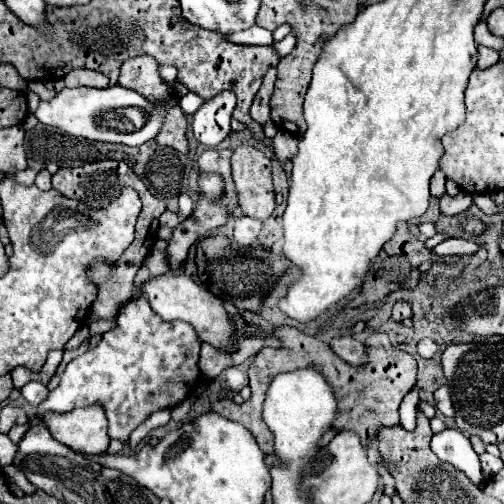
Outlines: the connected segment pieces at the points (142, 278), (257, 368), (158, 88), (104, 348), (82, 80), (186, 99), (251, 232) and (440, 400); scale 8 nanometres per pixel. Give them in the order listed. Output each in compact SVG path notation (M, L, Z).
M166 250L150 251L143 261L142 268L136 274L136 280L134 280L134 288L136 288L134 298L140 294L142 282L146 282L150 276L168 274L168 270L170 270L170 266L168 266L168 254L166 254Z
M278 326L268 334L268 338L278 338L280 348L262 348L254 356L254 364L252 364L252 368L254 368L254 372L252 372L254 374L254 406L234 406L234 414L222 414L226 418L246 426L256 436L258 446L266 454L272 454L272 432L268 430L268 426L262 420L262 402L264 402L268 384L280 372L290 372L290 370L298 370L298 368L306 368L306 366L316 366L326 376L330 386L334 388L336 398L338 398L338 416L336 416L334 426L338 430L352 430L364 440L364 444L370 444L372 436L378 432L380 426L400 426L398 408L402 404L402 398L416 384L416 360L408 352L394 348L388 340L388 334L374 332L366 340L368 360L370 360L366 368L352 368L350 364L342 362L330 350L328 344L324 344L322 340L318 340L314 336L300 332L298 328L292 328L292 326Z
M136 56L126 60L122 64L122 74L118 78L118 84L124 88L132 88L150 100L176 102L172 90L158 76L156 60L150 56Z
M140 296L120 310L116 318L116 328L106 332L96 348L86 350L66 366L66 370L60 376L60 386L52 390L48 398L36 406L36 416L42 418L44 412L70 412L74 408L100 402L108 416L110 438L128 440L130 432L138 428L152 412L180 404L194 390L194 386L200 380L198 354L200 354L200 340L194 328L186 322L164 322L156 312L152 312L148 300Z
M72 70L72 74L68 72L68 76L64 78L68 88L78 88L78 86L92 86L92 88L108 88L110 80L96 72L96 70Z
M188 92L185 96L182 96L182 98L178 98L178 106L180 106L182 112L188 114L188 116L194 114L203 103L204 99L192 92Z
M238 216L234 226L234 240L238 246L256 246L260 230L262 230L260 220L250 216Z
M440 386L440 388L434 392L434 402L436 402L436 408L438 408L444 416L454 416L456 410L454 410L454 404L452 404L448 386Z

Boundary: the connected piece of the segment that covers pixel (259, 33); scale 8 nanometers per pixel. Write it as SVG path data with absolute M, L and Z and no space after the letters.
M258 25L242 32L236 32L231 36L228 35L226 39L239 45L268 46L274 43L273 33Z

